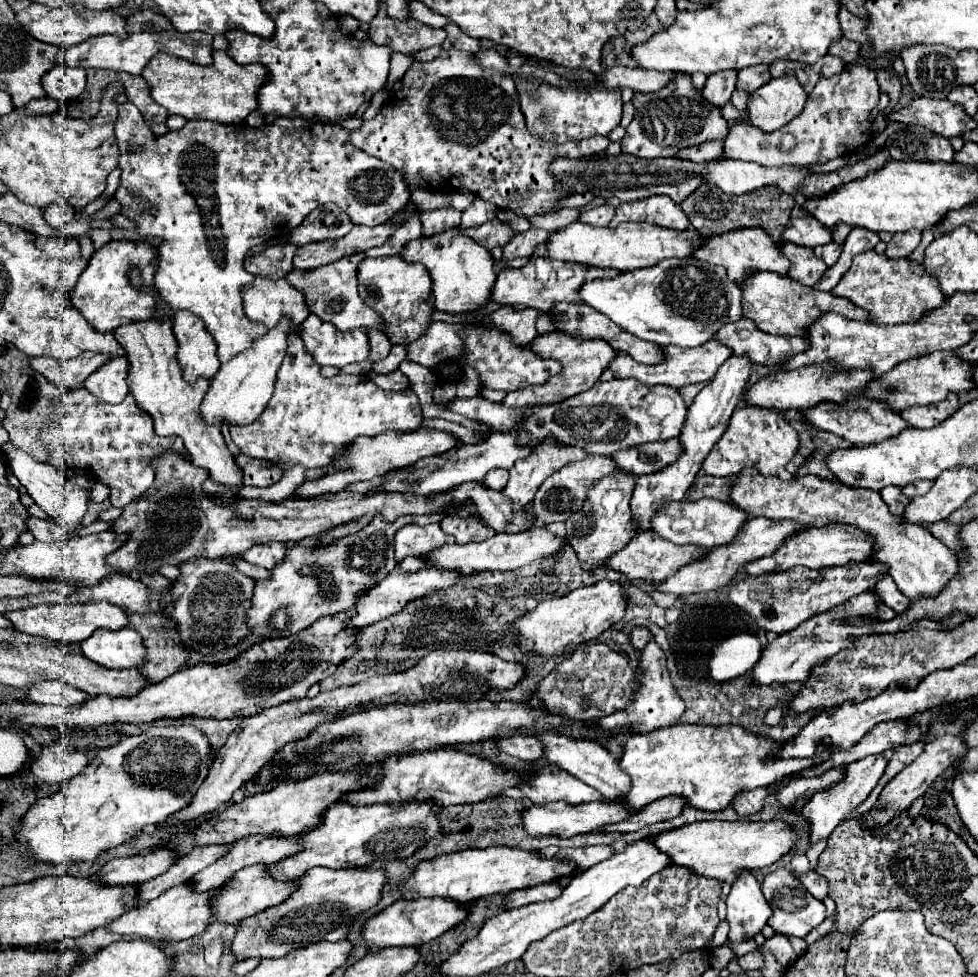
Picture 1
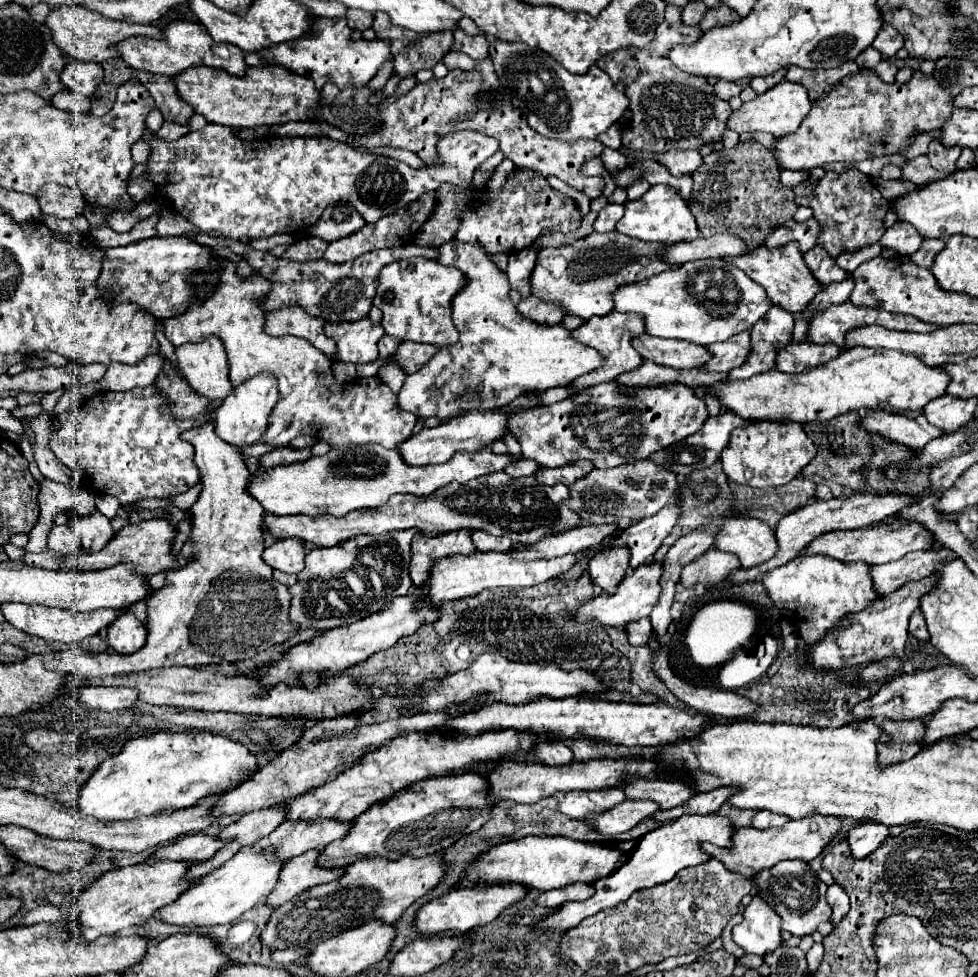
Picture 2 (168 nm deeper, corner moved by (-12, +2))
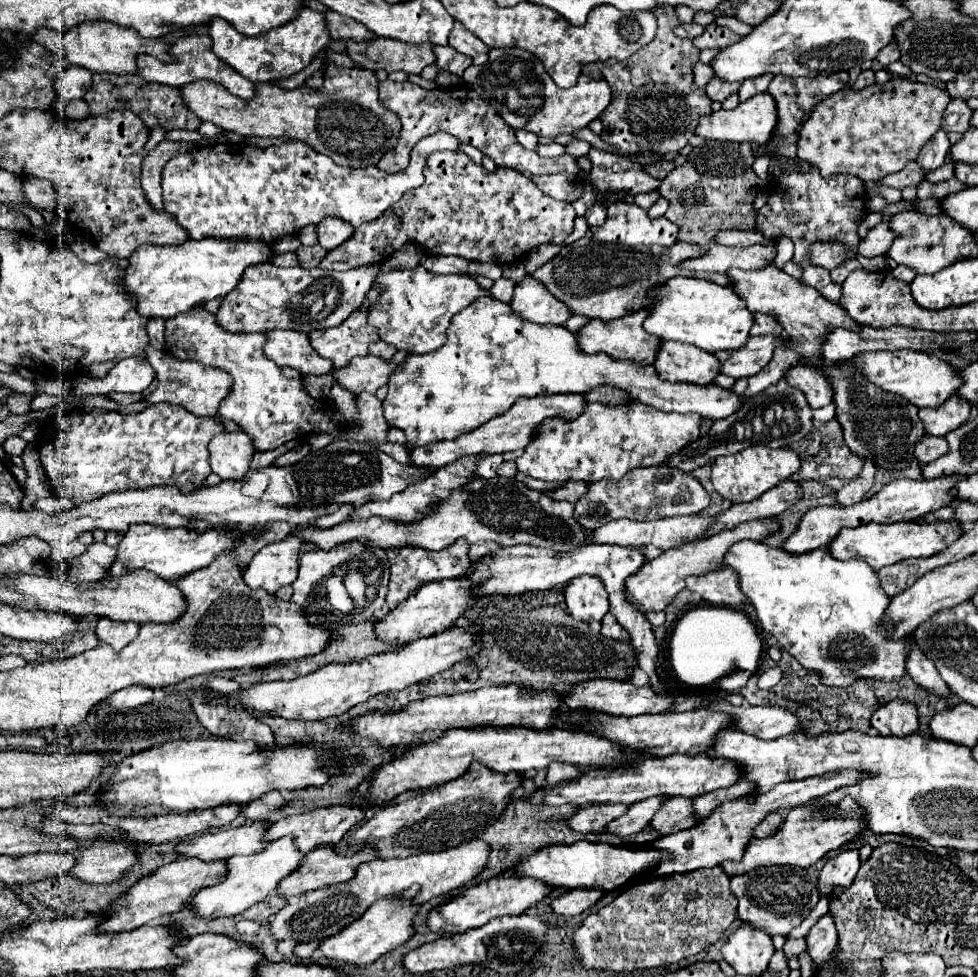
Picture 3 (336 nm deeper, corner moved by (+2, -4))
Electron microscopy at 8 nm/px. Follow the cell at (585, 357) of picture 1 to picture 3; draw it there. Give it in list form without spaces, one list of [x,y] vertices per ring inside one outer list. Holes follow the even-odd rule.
[[[640,309],[636,313],[630,313],[630,315],[624,315],[622,319],[606,321],[606,323],[600,321],[600,319],[592,319],[576,333],[578,345],[586,353],[600,353],[602,351],[602,353],[610,355],[610,359],[626,359],[626,361],[642,363],[642,367],[652,365],[654,355],[656,355],[656,351],[660,347],[660,339],[644,331],[644,327],[642,327],[644,319],[646,319],[644,309]]]

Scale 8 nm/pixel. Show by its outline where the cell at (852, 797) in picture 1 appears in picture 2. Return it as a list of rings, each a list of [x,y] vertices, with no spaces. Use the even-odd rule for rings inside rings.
[[[884,719],[880,725],[892,737],[890,745],[880,745],[880,761],[884,765],[892,761],[908,761],[920,751],[920,737],[926,733],[926,725],[922,719],[912,721],[892,721]]]

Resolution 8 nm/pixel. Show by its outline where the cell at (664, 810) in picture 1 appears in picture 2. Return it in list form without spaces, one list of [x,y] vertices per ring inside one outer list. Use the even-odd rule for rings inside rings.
[[[718,787],[708,793],[698,793],[696,797],[692,797],[692,801],[686,801],[682,807],[676,807],[672,811],[670,819],[678,819],[682,813],[686,813],[686,815],[716,813],[734,793],[736,793],[736,787],[734,789],[732,787]]]

